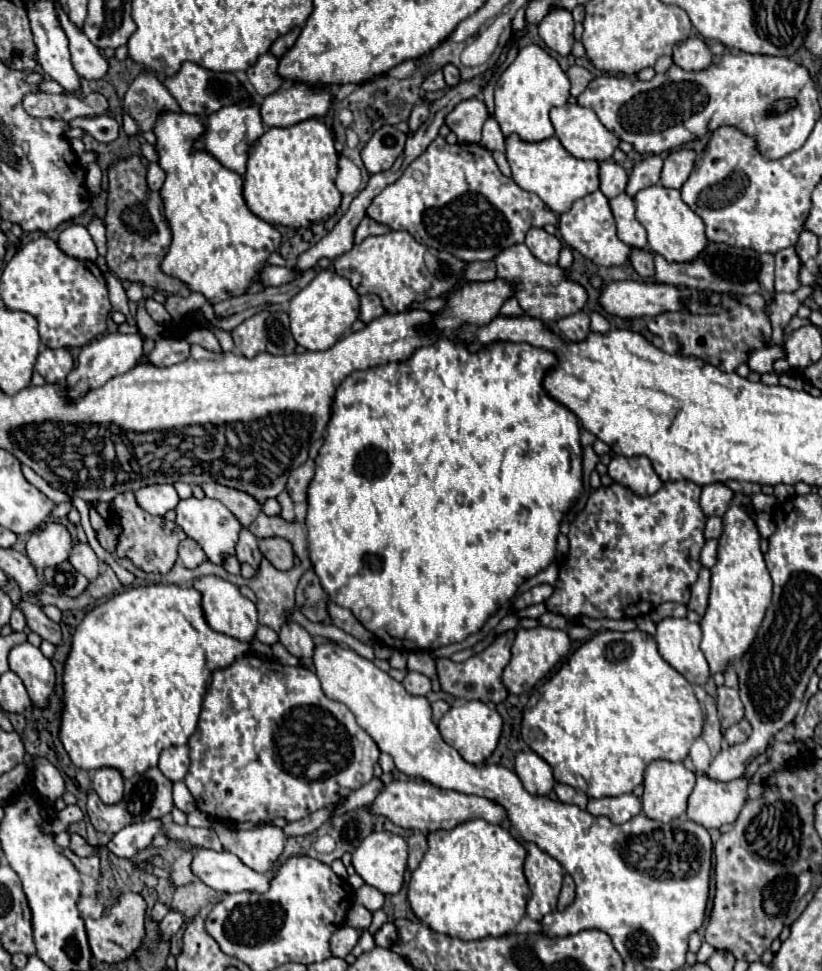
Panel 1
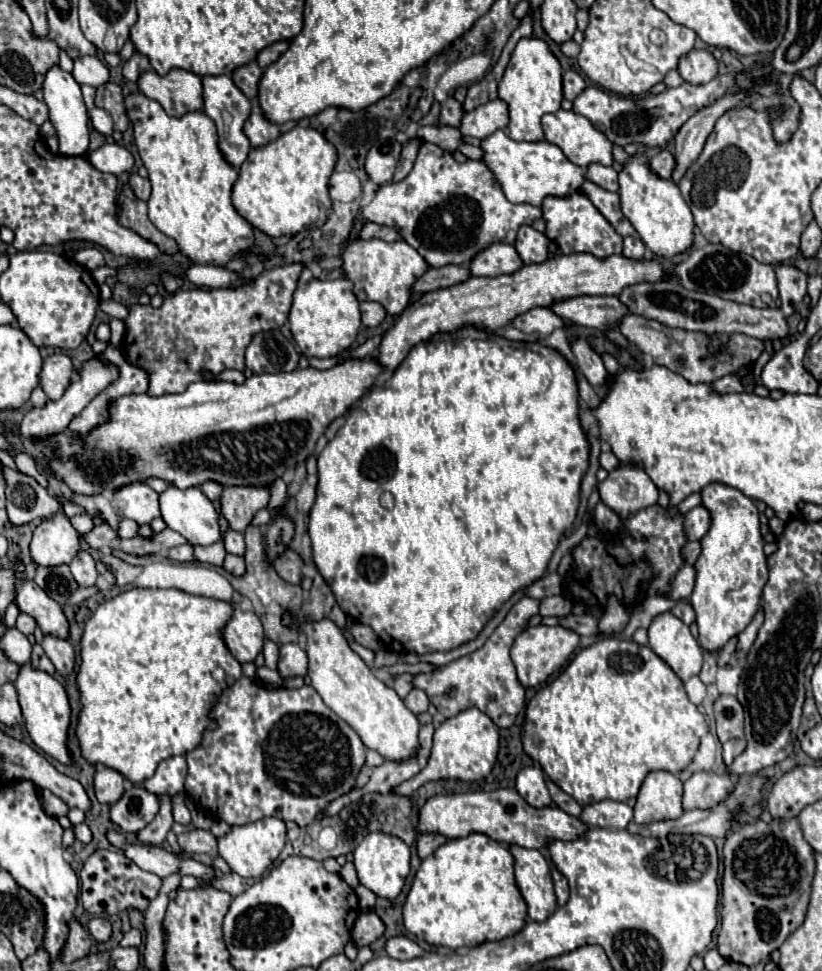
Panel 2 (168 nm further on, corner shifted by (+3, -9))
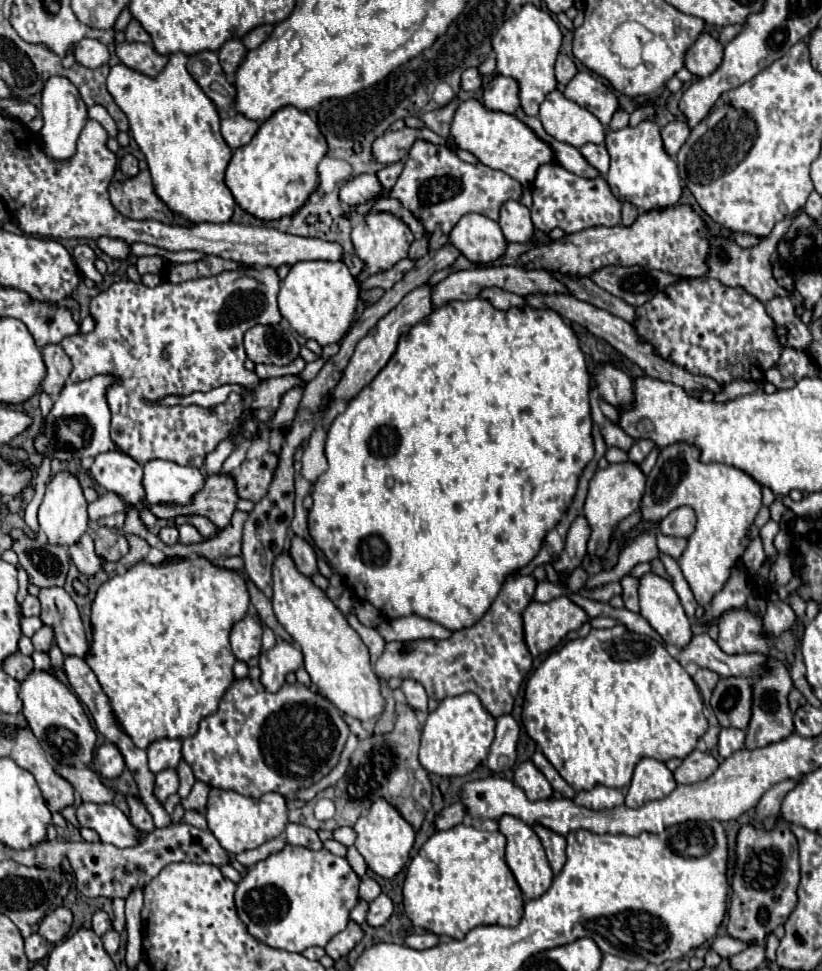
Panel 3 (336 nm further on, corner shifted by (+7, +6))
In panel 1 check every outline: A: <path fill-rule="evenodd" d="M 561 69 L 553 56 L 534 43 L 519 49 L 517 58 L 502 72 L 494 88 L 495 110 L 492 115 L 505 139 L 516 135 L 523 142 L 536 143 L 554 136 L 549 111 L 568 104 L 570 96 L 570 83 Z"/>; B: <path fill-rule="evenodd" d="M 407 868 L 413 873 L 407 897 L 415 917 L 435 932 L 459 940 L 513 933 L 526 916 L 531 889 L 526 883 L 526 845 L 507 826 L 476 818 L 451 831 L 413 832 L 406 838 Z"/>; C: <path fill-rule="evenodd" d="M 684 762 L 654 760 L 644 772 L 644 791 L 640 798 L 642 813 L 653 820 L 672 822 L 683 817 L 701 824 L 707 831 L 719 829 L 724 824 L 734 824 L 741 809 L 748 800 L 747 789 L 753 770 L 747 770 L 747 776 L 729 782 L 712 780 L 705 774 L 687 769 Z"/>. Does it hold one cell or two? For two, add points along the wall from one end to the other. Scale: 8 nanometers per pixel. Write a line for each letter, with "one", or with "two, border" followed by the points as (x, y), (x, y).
A: one
B: two, border (427, 834), (426, 850), (420, 862), (412, 871)
C: two, border (697, 775), (688, 795), (685, 815)

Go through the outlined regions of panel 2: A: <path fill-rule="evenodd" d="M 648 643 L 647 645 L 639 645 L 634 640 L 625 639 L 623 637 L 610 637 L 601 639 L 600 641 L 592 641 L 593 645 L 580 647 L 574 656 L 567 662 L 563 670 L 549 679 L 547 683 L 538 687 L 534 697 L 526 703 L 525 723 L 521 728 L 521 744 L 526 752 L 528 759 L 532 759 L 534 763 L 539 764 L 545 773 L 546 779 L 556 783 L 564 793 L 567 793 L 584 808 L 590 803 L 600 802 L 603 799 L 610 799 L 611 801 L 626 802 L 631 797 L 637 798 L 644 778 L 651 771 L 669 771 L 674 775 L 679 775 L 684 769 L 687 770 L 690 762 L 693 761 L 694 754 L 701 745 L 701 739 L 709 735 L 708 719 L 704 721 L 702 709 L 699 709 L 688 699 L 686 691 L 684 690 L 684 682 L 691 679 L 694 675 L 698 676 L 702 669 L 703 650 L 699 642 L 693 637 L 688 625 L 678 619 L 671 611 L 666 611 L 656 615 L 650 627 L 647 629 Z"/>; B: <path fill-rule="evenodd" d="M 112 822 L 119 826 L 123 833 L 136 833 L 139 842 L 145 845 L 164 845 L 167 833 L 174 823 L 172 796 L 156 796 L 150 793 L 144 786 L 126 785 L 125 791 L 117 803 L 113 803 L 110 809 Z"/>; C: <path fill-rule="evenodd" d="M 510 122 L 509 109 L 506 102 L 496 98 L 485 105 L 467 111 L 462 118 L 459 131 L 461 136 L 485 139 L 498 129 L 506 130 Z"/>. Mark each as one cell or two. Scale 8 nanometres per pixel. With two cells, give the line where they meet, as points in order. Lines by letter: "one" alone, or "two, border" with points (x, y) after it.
A: two, border (646, 645), (666, 663), (683, 682)
B: two, border (158, 796), (159, 806), (156, 814), (137, 834)
C: one

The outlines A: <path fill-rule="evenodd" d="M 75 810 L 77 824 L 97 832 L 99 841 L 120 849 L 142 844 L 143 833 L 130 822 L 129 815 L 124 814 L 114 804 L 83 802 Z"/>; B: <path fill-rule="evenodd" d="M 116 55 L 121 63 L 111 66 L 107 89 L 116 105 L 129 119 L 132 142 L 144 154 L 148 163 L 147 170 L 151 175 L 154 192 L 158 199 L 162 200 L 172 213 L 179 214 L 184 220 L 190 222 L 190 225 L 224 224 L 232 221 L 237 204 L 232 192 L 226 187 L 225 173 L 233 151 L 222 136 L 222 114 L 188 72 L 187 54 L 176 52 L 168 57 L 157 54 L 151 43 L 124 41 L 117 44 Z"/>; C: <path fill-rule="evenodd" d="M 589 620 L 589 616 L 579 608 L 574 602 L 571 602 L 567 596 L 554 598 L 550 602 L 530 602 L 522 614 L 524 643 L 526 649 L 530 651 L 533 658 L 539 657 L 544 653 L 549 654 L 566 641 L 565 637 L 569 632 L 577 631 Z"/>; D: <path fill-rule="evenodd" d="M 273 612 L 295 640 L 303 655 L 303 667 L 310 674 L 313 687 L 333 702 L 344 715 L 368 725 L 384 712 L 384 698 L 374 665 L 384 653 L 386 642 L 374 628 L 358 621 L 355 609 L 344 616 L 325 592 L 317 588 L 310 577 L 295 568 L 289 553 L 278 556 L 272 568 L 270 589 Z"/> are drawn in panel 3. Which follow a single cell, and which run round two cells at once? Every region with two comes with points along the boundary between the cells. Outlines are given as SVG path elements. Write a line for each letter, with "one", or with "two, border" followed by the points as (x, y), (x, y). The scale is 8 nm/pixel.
A: one
B: two, border (169, 57), (165, 66), (153, 77), (121, 63)
C: one
D: two, border (345, 616), (347, 623), (357, 633), (367, 648), (370, 662), (373, 666)

